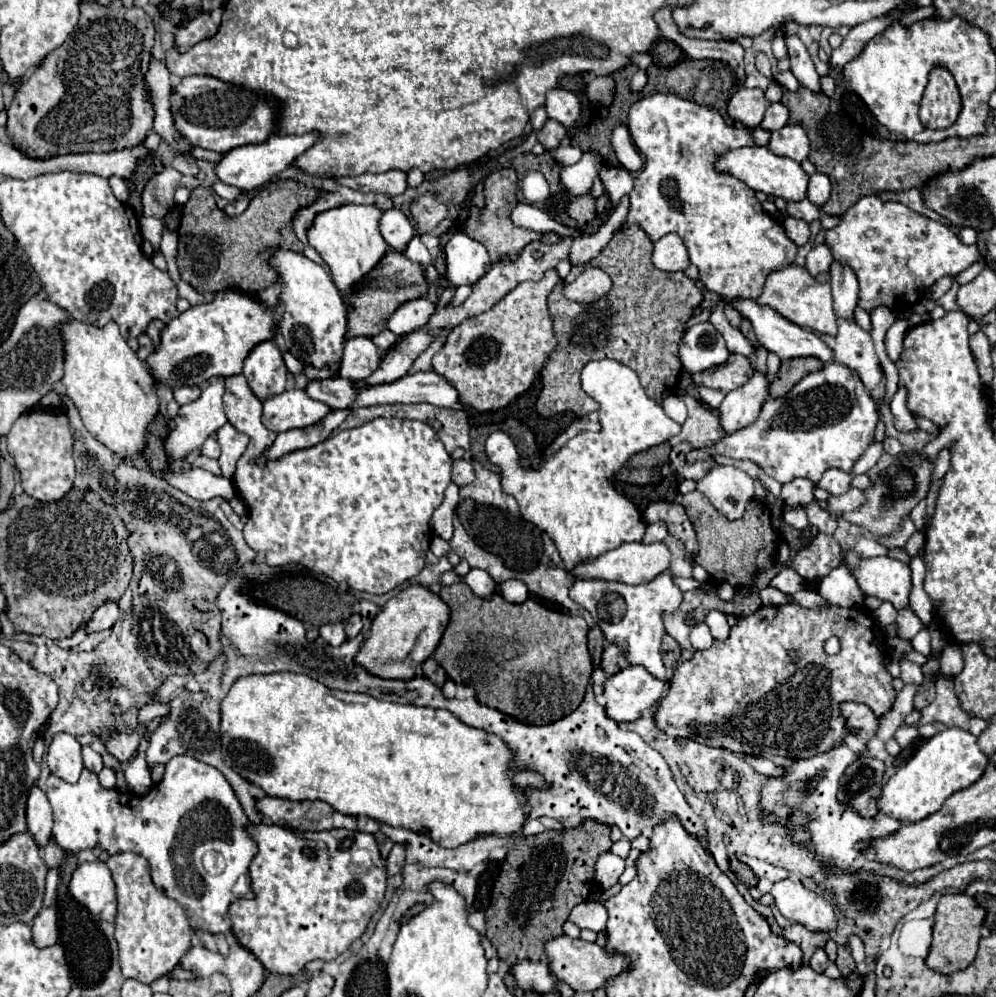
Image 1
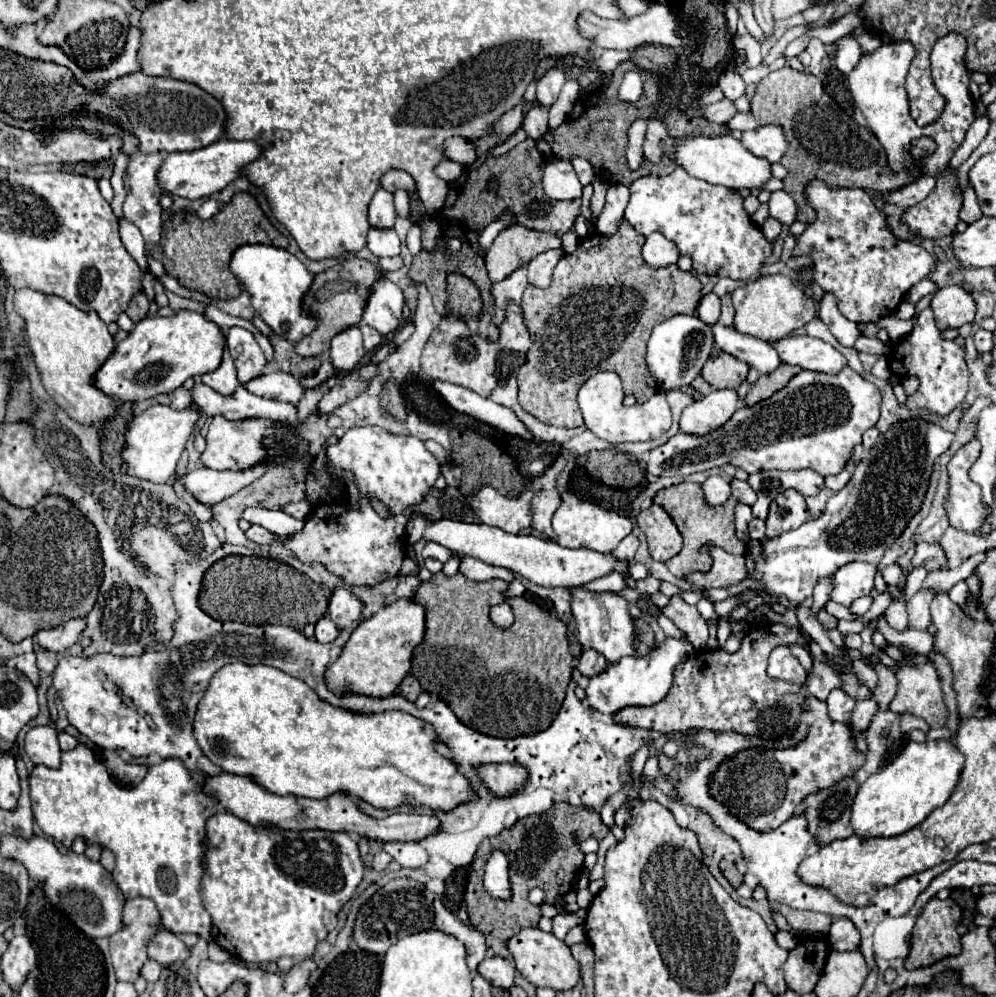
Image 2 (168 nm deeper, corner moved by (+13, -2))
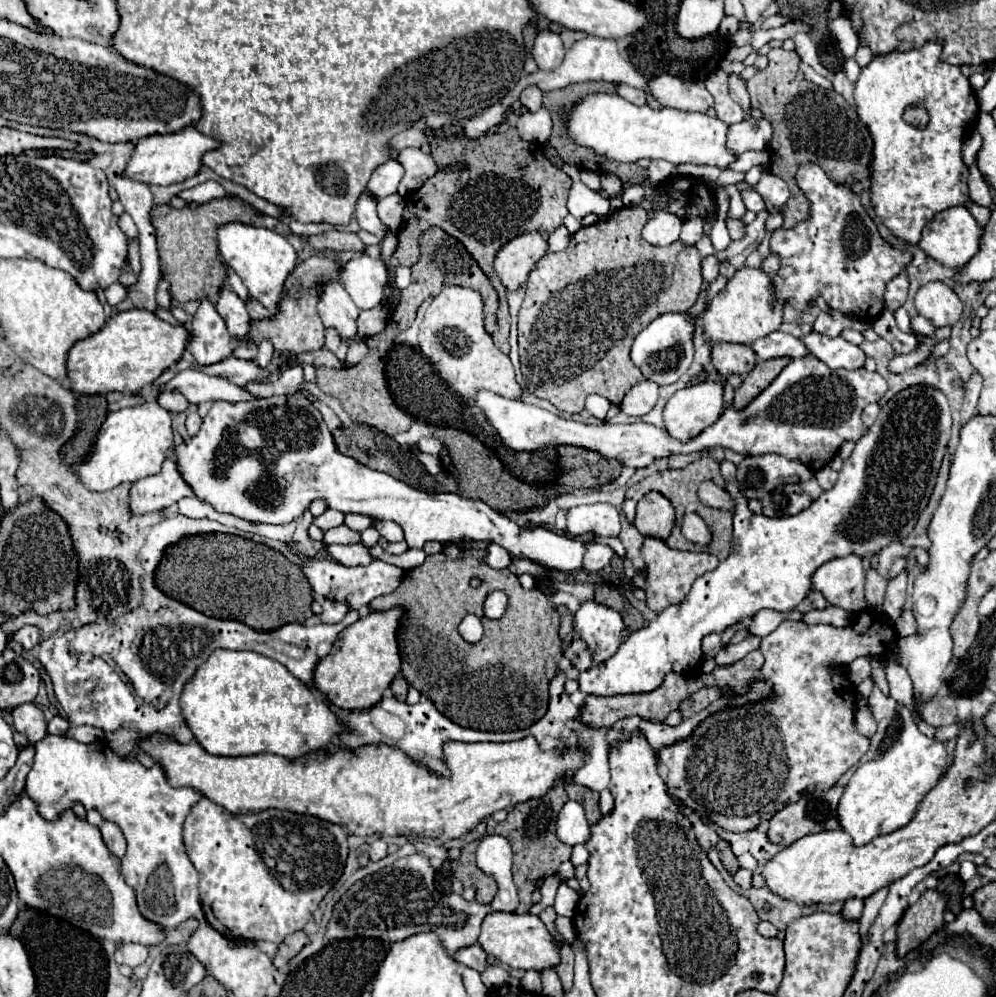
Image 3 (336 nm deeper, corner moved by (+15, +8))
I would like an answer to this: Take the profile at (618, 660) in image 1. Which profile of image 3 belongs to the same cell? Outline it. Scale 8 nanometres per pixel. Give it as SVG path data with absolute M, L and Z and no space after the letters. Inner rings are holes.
M573 640L573 644L565 650L565 656L571 660L571 664L579 670L587 670L593 666L593 656L589 646L583 640Z

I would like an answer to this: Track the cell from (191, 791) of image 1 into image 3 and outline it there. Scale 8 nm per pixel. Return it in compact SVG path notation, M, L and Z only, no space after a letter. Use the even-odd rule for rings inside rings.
M45 736L35 748L37 756L27 776L25 792L37 804L39 814L47 822L55 822L77 802L87 810L97 810L103 820L117 824L127 840L121 874L137 892L141 914L161 922L165 928L175 928L189 918L205 922L197 890L197 870L189 862L183 844L183 822L191 806L201 800L201 794L193 788L169 786L159 764L145 768L133 754L119 758L105 742L81 744L69 736ZM171 882L175 910L171 910Z

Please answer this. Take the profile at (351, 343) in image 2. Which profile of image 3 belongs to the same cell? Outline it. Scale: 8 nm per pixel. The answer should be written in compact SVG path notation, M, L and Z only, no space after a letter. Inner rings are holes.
M327 282L321 288L317 310L325 328L337 330L341 340L353 340L357 336L359 310L339 282Z

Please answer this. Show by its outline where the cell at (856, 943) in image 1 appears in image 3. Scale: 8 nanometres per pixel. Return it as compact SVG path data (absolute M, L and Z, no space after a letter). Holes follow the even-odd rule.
M851 898L841 908L841 916L845 920L859 920L861 912L863 912L863 900L861 898Z

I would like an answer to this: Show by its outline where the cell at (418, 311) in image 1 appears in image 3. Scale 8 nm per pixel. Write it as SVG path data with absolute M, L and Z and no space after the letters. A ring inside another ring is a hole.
M363 254L345 262L341 280L359 310L371 310L385 302L389 274L379 258Z

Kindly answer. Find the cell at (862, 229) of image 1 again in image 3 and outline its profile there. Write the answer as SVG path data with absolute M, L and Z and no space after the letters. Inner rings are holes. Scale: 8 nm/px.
M817 164L799 166L795 180L811 204L811 214L807 220L799 222L797 226L779 228L771 236L771 252L777 252L781 256L781 268L773 280L777 298L783 302L789 300L795 308L805 310L807 302L821 294L833 310L841 310L865 322L873 322L885 308L883 294L887 282L905 270L905 266L913 260L913 254L887 244L885 238L881 238L871 216L865 212L859 194L855 194L847 184L835 184L821 170L821 166Z

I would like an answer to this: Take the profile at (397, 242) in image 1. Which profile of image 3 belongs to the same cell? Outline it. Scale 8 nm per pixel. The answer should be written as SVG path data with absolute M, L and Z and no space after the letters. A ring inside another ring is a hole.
M389 160L373 172L373 176L367 184L367 192L377 200L381 200L385 196L391 196L391 194L397 192L397 186L399 186L401 178L403 178L401 164L397 160Z

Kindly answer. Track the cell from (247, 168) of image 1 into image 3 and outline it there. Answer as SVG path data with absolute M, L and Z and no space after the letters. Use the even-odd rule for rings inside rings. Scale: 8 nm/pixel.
M181 130L181 134L155 134L149 138L143 138L135 144L133 158L129 160L129 166L125 174L133 180L145 182L145 184L177 184L187 178L193 178L201 170L201 158L205 152L217 150L221 142L213 136L201 134L199 130Z

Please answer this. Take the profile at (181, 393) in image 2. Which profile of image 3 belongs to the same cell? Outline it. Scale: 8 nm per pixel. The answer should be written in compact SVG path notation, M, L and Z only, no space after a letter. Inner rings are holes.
M163 392L157 398L157 402L161 406L165 406L165 410L169 410L169 412L185 412L187 406L189 406L187 398L183 394L179 394L179 392Z

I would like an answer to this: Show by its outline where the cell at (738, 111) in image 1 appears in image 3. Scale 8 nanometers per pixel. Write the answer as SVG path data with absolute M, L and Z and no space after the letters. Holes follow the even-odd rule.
M661 74L651 80L651 94L663 106L687 112L707 114L713 106L713 96L703 82L687 82L669 74Z

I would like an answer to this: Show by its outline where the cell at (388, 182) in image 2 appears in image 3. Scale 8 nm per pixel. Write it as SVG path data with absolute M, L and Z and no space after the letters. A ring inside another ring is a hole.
M405 148L399 152L397 162L405 168L405 176L399 184L399 194L407 196L415 190L419 190L427 178L431 178L439 168L433 160L433 156L423 154L419 148Z

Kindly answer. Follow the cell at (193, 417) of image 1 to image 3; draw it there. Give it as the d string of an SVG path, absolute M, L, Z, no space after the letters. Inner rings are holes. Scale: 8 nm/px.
M147 400L133 408L111 412L97 432L93 452L87 462L73 466L89 490L111 490L121 482L137 482L161 472L161 466L173 448L173 418L171 412L159 406L157 400Z

